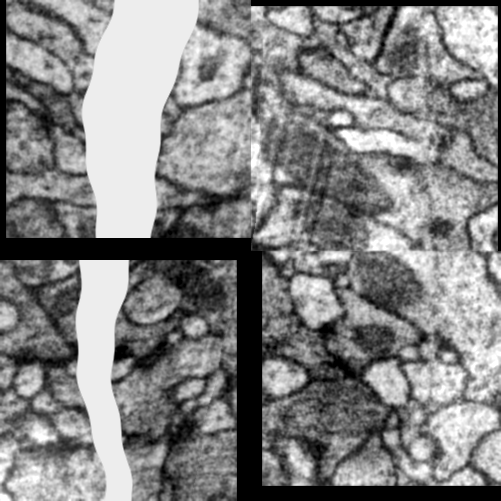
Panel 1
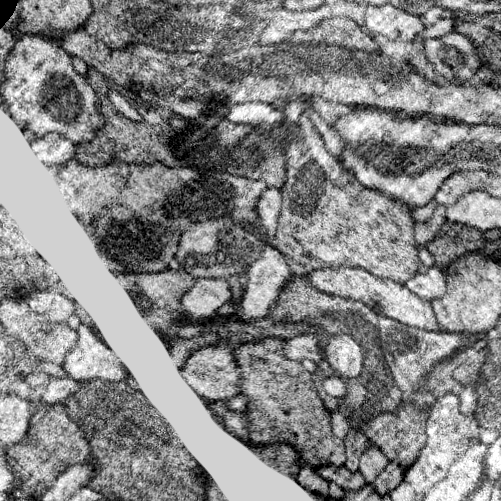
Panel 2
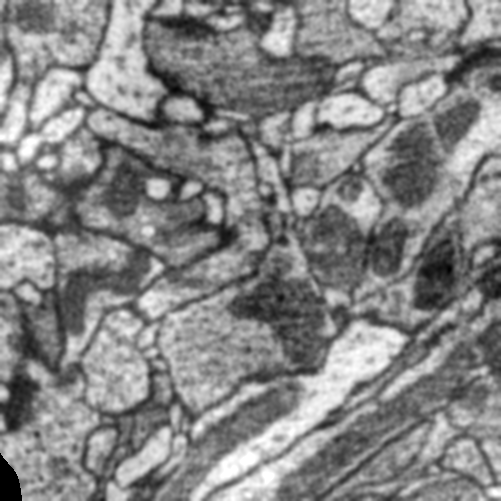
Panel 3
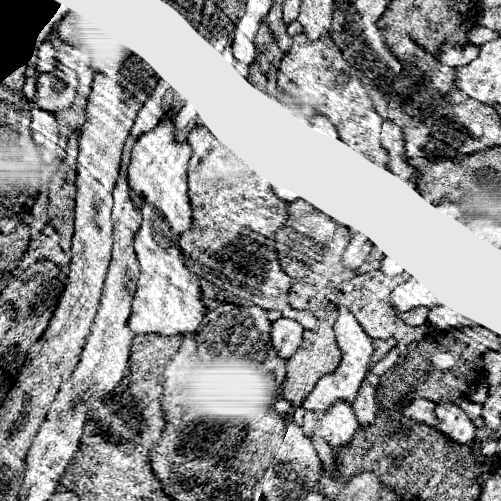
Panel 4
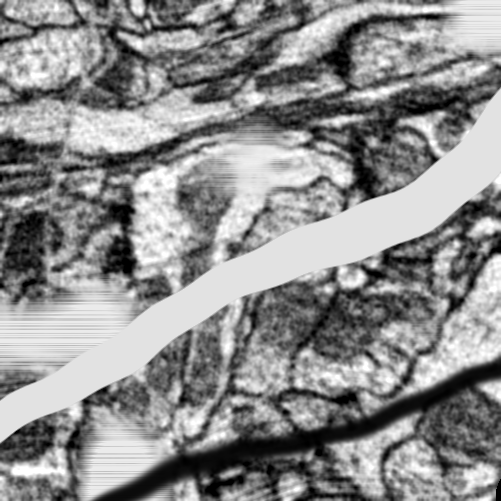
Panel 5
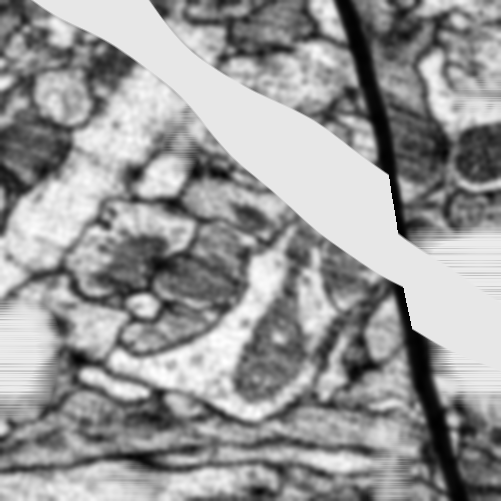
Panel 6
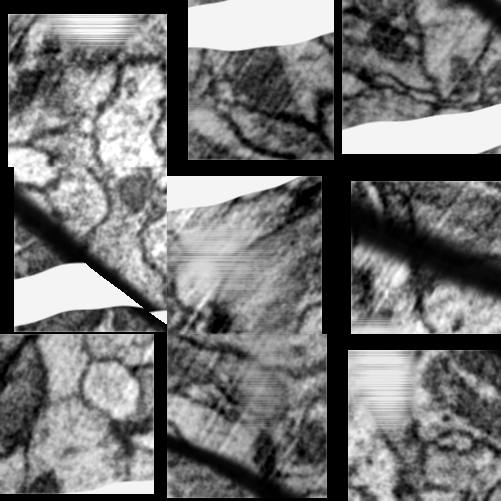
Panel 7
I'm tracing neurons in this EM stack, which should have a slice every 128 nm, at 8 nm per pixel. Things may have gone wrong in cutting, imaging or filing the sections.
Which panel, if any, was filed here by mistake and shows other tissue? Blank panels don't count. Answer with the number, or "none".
none

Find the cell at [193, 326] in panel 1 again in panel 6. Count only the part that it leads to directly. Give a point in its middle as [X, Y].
[118, 254]

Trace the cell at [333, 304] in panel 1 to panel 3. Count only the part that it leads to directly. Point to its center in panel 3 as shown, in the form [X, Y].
[304, 198]

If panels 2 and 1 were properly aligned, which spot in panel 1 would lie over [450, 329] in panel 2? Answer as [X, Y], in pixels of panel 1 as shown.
[36, 183]

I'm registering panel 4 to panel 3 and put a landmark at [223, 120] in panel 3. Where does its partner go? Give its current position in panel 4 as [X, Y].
[403, 332]

